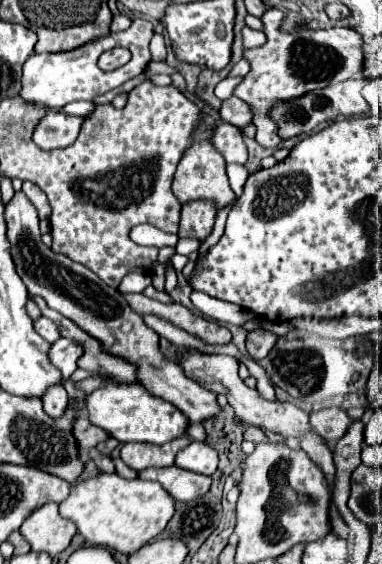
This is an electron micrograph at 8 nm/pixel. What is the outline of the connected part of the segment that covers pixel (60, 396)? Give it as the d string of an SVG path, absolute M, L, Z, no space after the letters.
M54 385L46 391L44 399L44 411L52 417L52 419L58 419L60 415L64 415L66 411L66 405L68 405L68 395L66 395L66 389L62 385Z

